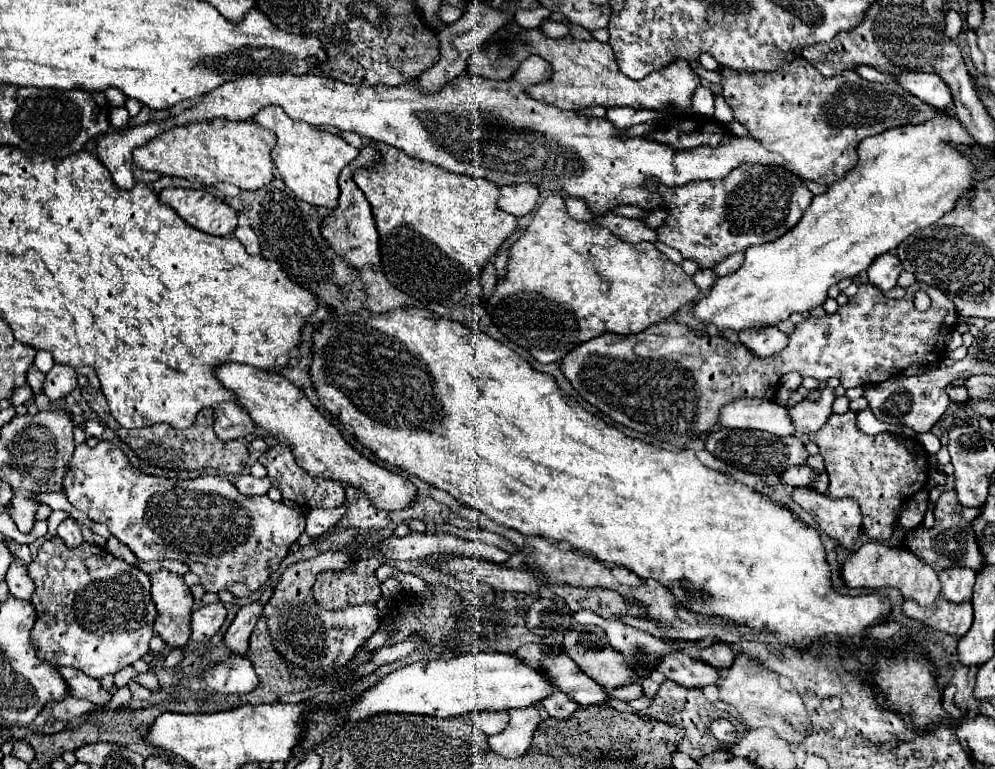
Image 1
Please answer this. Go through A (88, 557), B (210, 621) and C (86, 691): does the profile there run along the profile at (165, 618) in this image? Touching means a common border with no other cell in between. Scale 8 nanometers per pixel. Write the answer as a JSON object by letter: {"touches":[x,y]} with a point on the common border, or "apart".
{"A":{"touches":[154,604]},"B":{"touches":[190,623]},"C":"apart"}

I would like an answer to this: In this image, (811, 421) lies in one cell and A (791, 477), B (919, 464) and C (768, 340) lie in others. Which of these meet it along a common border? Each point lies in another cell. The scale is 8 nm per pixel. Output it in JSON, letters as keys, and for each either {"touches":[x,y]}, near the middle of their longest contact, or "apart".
{"A":"apart","B":{"touches":[822,427]},"C":"apart"}

